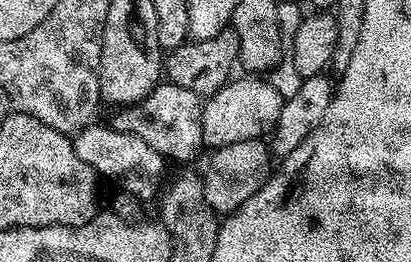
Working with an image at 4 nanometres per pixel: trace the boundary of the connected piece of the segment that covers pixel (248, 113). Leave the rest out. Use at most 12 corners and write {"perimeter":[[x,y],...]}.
{"perimeter":[[251,74],[203,104],[212,149],[270,133],[284,97]]}

